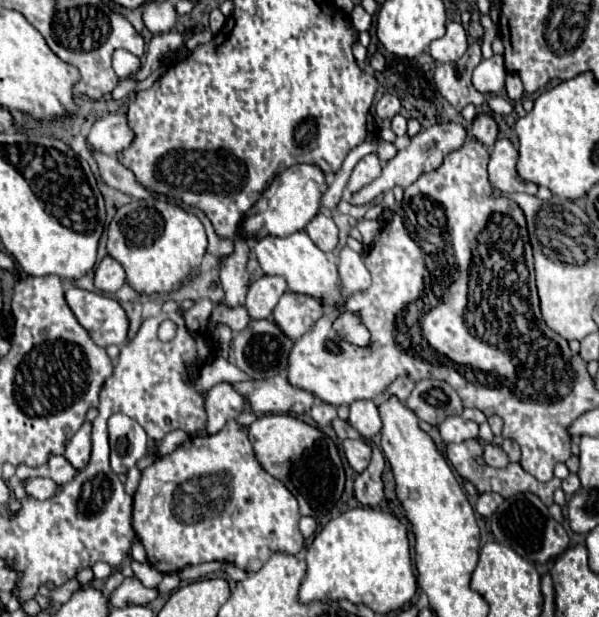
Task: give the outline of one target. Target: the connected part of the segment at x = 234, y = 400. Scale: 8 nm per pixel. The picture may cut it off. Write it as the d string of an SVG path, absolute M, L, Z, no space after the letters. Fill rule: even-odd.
M221 382L217 386L213 386L207 394L205 394L205 410L207 410L207 432L209 434L217 434L227 420L237 418L243 412L245 406L245 398L241 394L237 394L231 384Z

